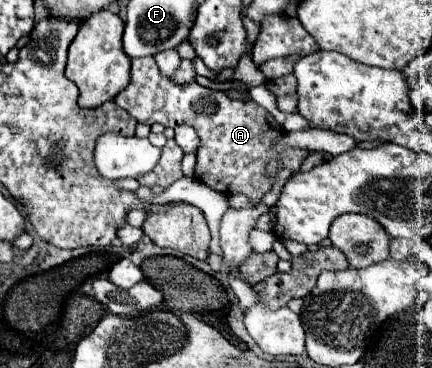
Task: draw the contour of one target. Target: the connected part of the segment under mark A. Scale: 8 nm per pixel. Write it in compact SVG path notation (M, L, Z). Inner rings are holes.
M145 56L145 58L137 58L133 60L133 66L131 66L131 82L125 90L121 90L115 98L115 102L127 110L129 114L135 116L137 122L143 122L143 124L155 124L155 122L161 122L163 126L179 126L179 124L189 124L197 130L200 138L199 150L196 153L196 164L194 177L207 184L211 190L217 190L219 194L223 196L233 196L233 194L243 194L247 196L253 204L257 204L265 192L271 190L273 180L265 180L265 164L269 160L281 160L285 164L285 168L289 168L291 172L297 172L301 162L309 156L309 152L305 150L285 150L285 152L273 152L271 146L273 142L281 136L283 128L271 118L271 114L261 108L257 102L249 100L233 100L227 96L227 92L221 92L221 90L211 90L211 88L205 88L197 82L193 84L185 84L185 86L177 86L173 84L169 78L163 78L159 74L159 68L157 68L157 62L153 56Z

